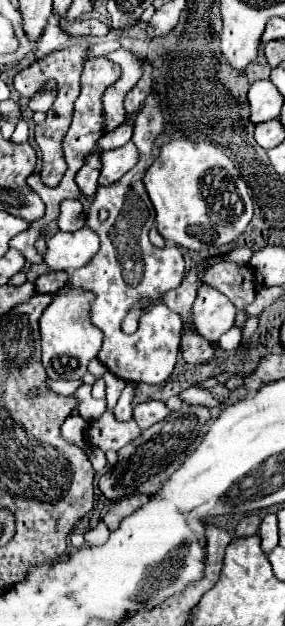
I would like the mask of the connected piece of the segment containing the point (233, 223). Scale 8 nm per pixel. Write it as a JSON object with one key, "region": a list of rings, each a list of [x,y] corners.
{"region":[[[190,140],[164,144],[144,176],[164,240],[190,250],[218,250],[236,240],[252,220],[252,196],[232,160],[216,146]]]}

